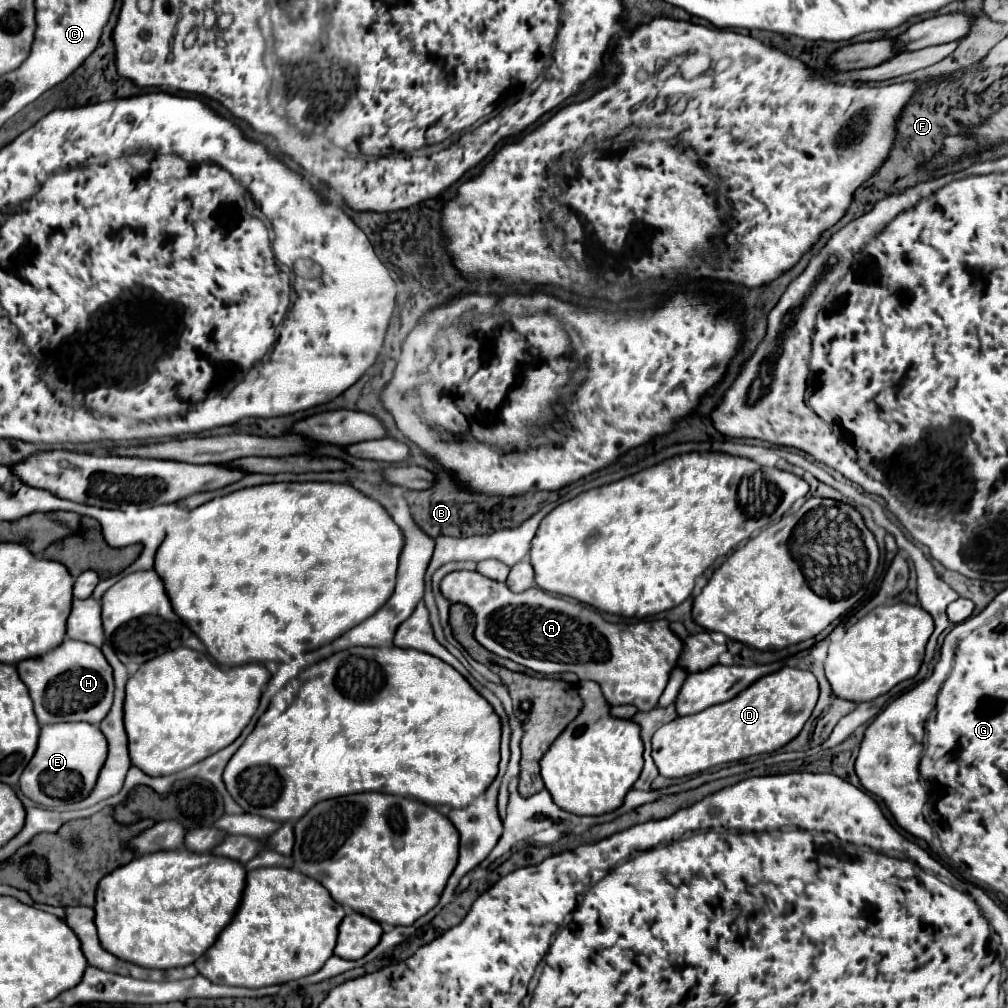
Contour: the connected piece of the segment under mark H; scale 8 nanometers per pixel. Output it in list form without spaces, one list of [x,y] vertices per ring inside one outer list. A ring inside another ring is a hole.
[[[66,638],[60,646],[38,658],[28,658],[16,664],[22,682],[30,690],[34,702],[34,714],[40,724],[54,722],[88,722],[98,726],[110,706],[114,694],[112,668],[106,662],[100,648]]]

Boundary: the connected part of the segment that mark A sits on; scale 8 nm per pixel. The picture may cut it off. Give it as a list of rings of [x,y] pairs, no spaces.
[[[450,572],[442,578],[440,584],[442,596],[450,604],[464,604],[474,612],[476,630],[474,638],[490,652],[514,660],[538,674],[556,674],[556,672],[574,672],[580,680],[594,680],[602,686],[602,692],[610,706],[632,704],[640,712],[648,712],[656,706],[668,684],[668,672],[676,666],[682,652],[682,640],[670,630],[666,618],[639,620],[636,624],[610,624],[600,614],[584,604],[566,602],[546,594],[540,588],[530,588],[522,594],[508,590],[504,582],[490,580],[478,572]]]

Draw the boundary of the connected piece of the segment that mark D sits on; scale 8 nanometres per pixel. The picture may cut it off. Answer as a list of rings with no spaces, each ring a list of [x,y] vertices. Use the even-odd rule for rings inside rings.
[[[782,666],[778,672],[760,678],[748,690],[740,692],[736,698],[732,698],[724,704],[710,706],[694,716],[680,716],[680,718],[664,724],[652,736],[652,758],[664,778],[682,778],[682,776],[690,776],[690,774],[708,770],[718,764],[744,760],[754,754],[774,752],[798,736],[798,732],[806,724],[806,720],[810,718],[810,714],[816,706],[816,700],[818,700],[818,682],[816,682],[814,674],[808,670]]]

